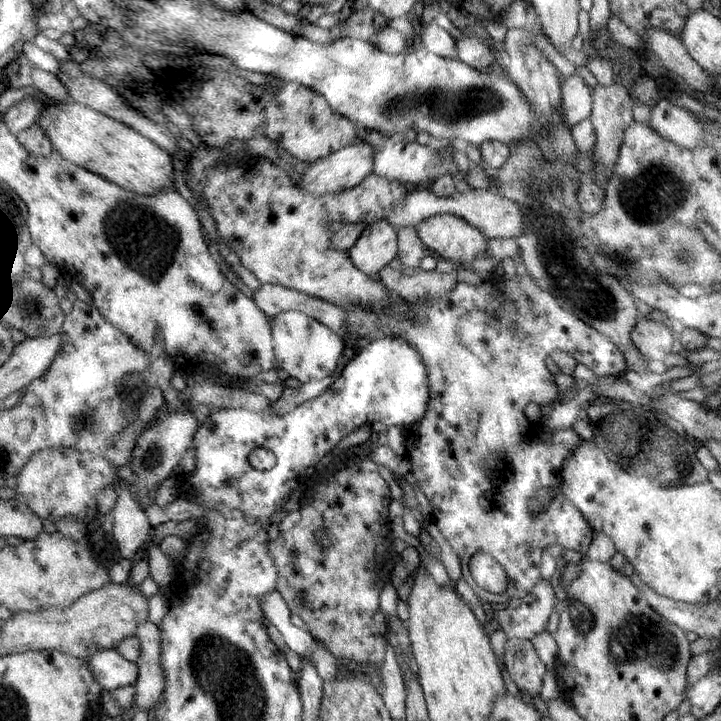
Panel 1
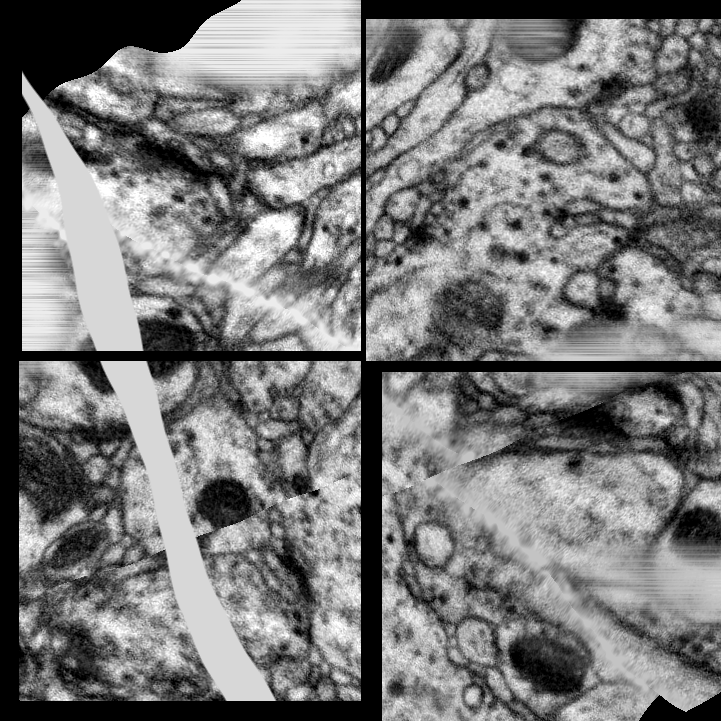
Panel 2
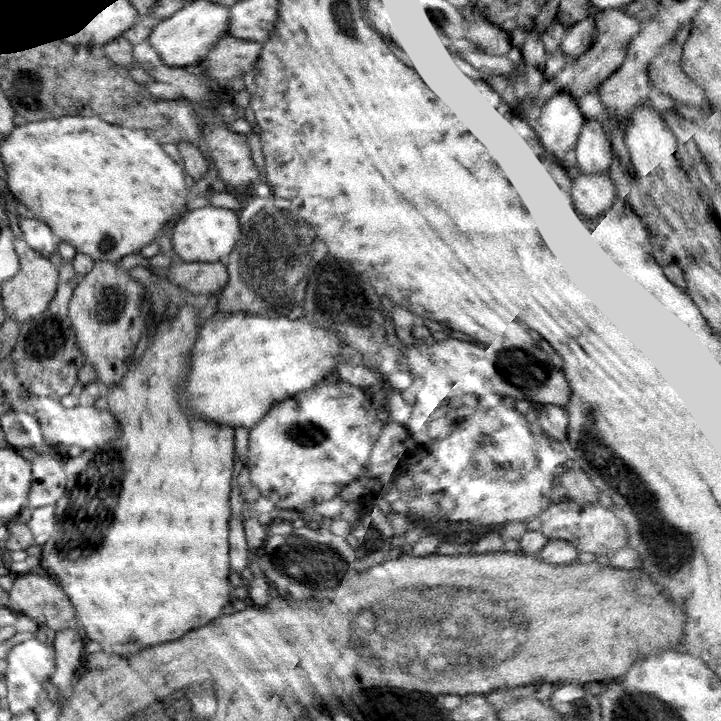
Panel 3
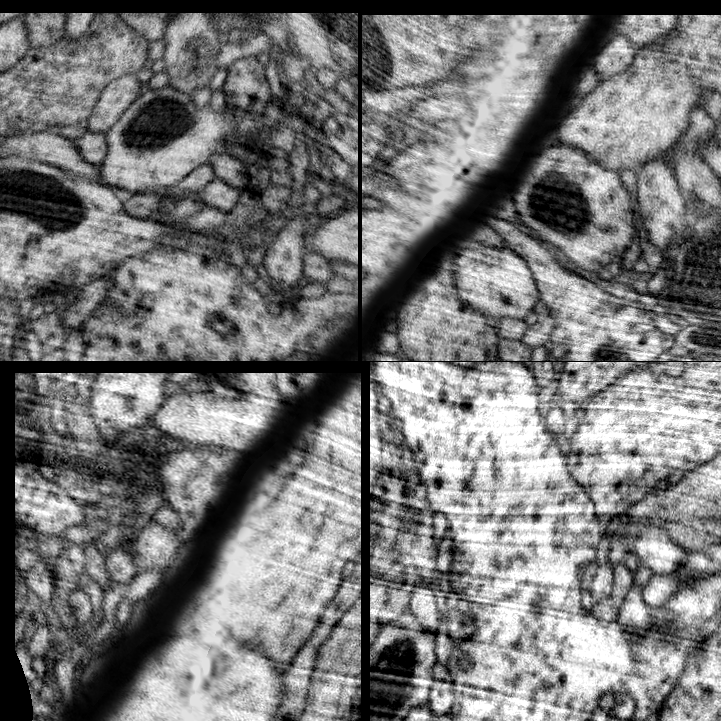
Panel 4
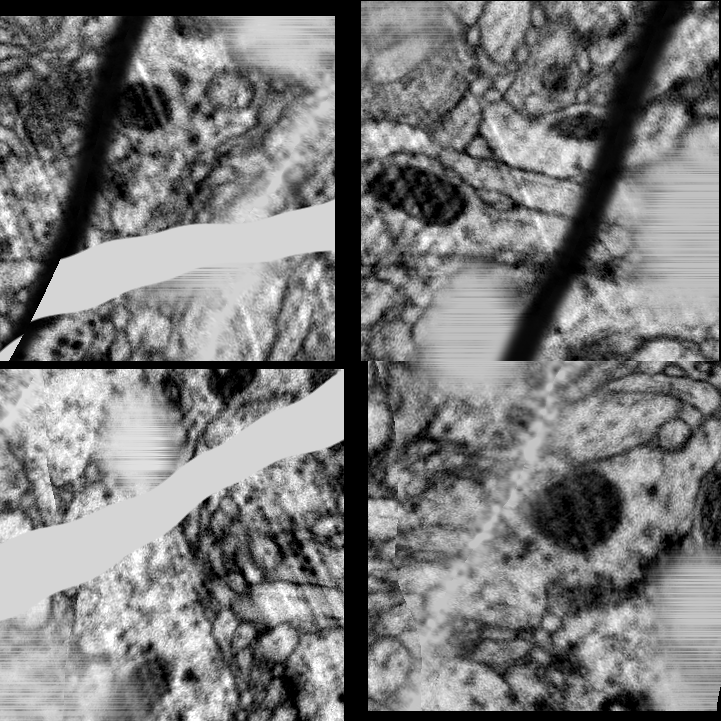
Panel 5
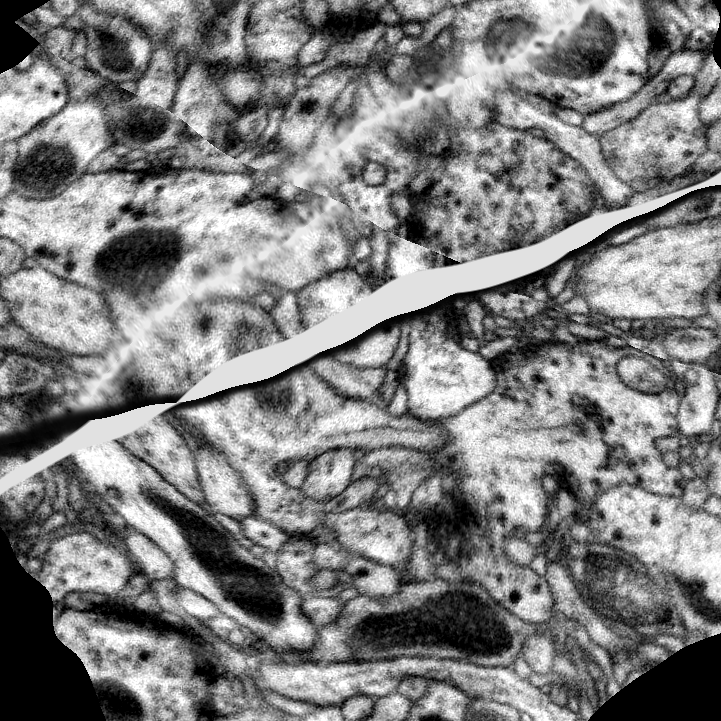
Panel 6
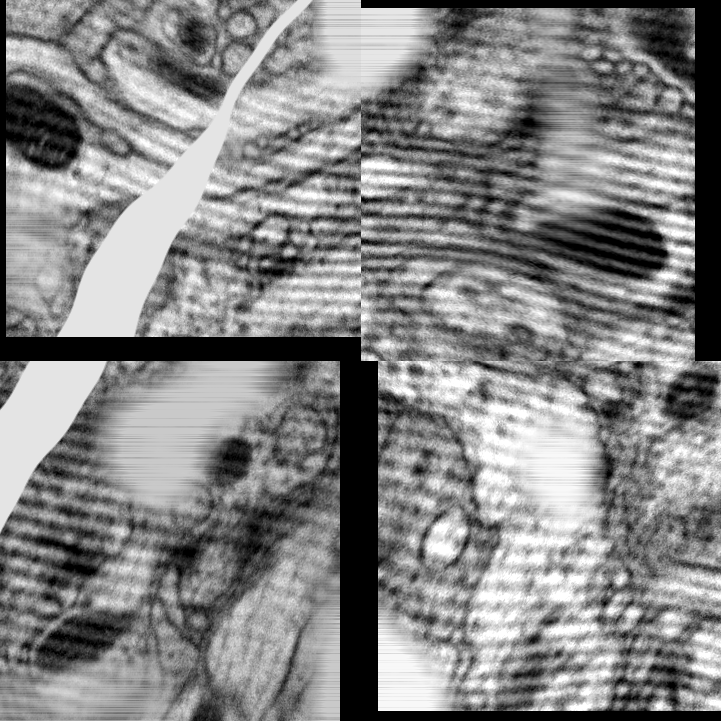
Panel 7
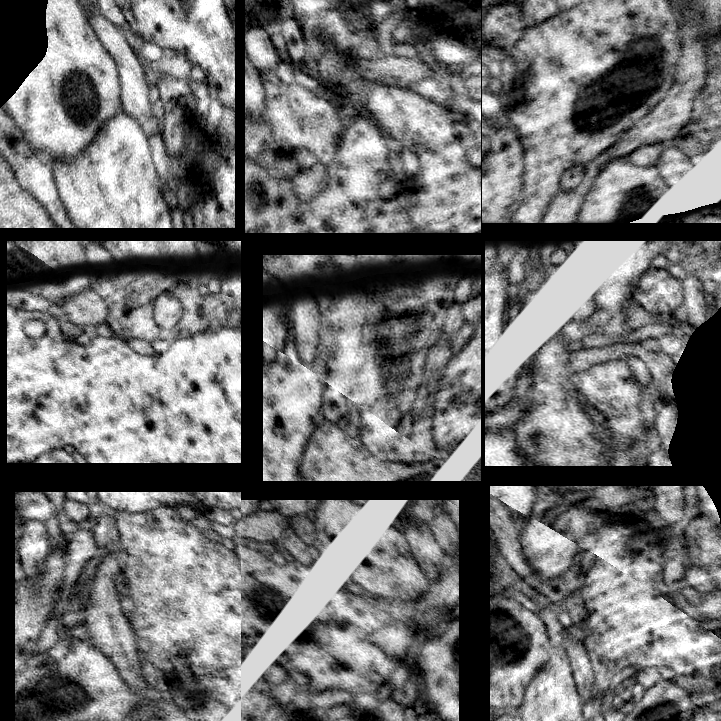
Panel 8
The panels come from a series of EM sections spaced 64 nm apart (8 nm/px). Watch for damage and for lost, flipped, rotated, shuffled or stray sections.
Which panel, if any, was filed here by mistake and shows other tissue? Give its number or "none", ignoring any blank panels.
3

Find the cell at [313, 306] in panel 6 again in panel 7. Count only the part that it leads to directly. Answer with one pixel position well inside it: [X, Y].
[390, 342]

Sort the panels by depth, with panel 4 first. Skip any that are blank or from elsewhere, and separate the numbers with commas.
4, 8, 2, 7, 5, 1, 6

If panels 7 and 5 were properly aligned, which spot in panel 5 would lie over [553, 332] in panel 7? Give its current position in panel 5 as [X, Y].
[527, 608]

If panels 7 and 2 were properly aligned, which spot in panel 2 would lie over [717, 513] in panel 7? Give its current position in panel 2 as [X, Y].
[182, 684]

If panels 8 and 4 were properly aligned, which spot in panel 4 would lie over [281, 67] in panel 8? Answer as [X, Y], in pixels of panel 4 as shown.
[153, 525]

